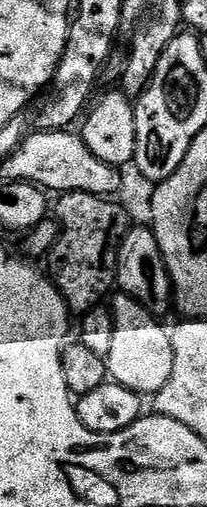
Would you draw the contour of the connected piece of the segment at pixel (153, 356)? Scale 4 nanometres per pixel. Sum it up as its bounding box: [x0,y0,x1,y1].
[107,293,173,397]

